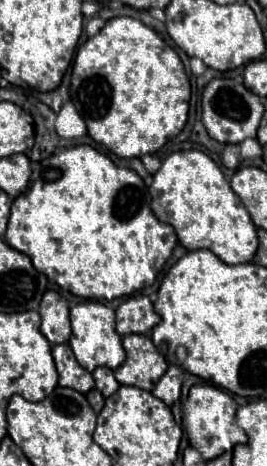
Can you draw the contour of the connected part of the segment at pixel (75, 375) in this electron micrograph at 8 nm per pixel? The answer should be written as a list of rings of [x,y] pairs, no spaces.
[[[69,344],[53,346],[53,358],[57,364],[57,372],[59,372],[59,386],[79,390],[81,394],[87,394],[95,386],[91,372],[79,366]]]

